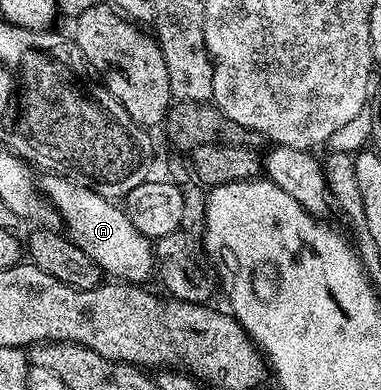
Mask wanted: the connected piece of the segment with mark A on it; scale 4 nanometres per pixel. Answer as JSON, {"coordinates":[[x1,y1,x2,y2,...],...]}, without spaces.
{"coordinates":[[48,174,45,180,39,181,38,187,53,209,60,211,67,233,76,241,86,254,90,254,92,261,100,267,101,273,110,275,120,282,127,282,137,286,143,285,144,280,153,278,157,271,157,256,154,244,149,237,144,236,130,222,127,211,120,208,119,203,109,197,98,194,93,188,86,188,83,184,63,175]]}

